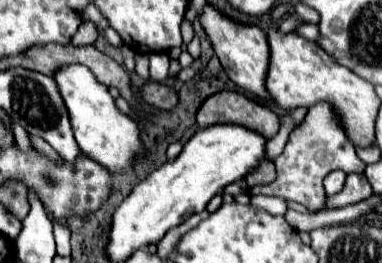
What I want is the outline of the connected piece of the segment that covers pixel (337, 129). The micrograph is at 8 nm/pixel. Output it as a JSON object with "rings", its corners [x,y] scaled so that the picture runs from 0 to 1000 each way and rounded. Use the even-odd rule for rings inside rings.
{"rings":[[[835,388],[809,418],[798,456],[777,479],[777,494],[762,502],[757,540],[736,593],[720,601],[725,631],[725,684],[699,703],[662,707],[652,722],[657,745],[694,738],[694,745],[730,745],[746,760],[767,760],[777,776],[793,776],[814,806],[846,798],[851,776],[851,722],[846,722],[846,677],[872,646],[903,646],[903,654],[950,654],[955,616],[945,616],[929,586],[929,555],[914,532],[908,502],[898,494],[893,441],[872,411],[872,395]]]}

